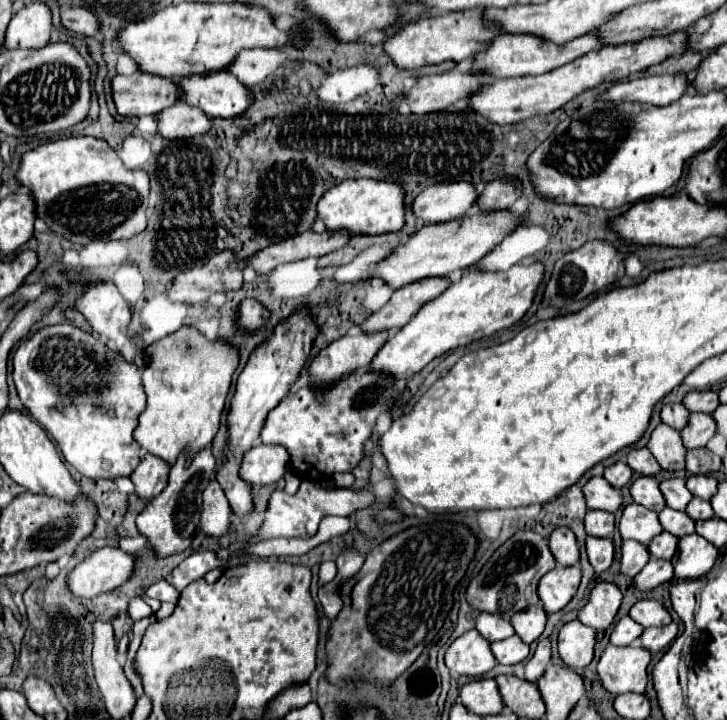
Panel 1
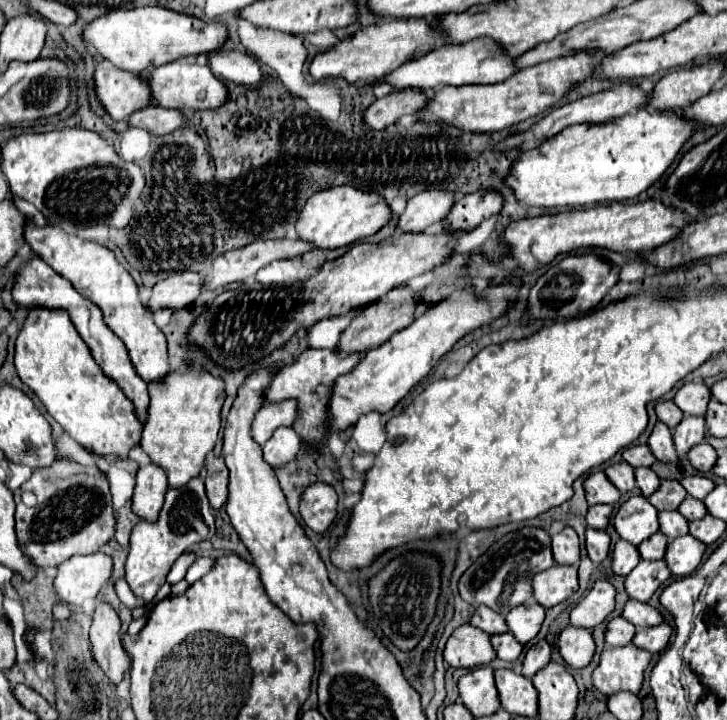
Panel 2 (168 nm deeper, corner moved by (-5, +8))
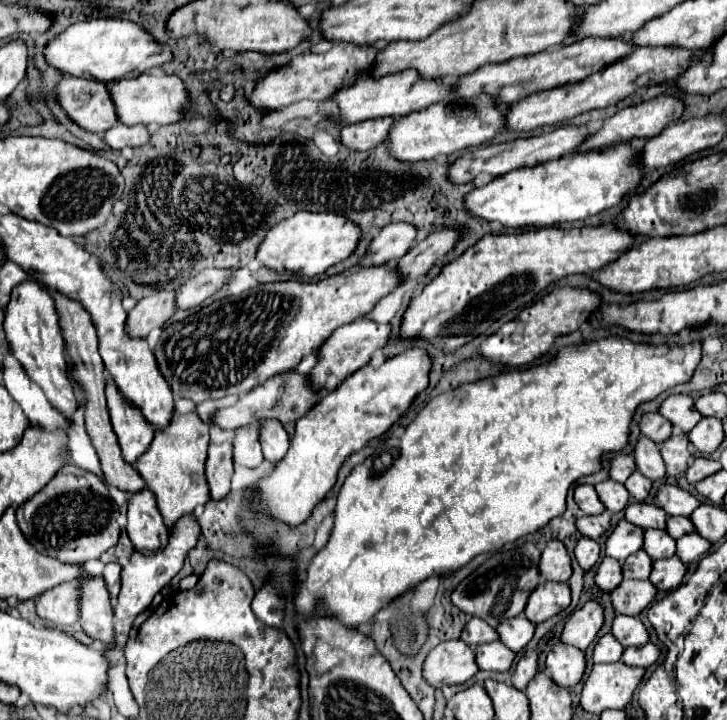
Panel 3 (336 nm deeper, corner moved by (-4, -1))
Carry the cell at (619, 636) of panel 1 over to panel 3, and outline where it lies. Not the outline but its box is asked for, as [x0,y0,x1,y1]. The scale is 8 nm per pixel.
[593,634,623,664]

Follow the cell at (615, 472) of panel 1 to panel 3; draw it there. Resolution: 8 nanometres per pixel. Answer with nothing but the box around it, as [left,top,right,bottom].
[595,480,629,514]

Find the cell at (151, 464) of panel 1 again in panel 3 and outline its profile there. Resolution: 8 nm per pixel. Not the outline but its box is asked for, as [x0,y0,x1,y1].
[127,490,169,554]

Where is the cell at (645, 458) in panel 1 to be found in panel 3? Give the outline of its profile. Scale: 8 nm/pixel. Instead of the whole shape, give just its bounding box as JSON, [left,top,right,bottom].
[609,454,635,482]

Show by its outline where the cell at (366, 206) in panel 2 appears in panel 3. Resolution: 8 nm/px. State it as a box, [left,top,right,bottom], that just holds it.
[257,212,361,278]

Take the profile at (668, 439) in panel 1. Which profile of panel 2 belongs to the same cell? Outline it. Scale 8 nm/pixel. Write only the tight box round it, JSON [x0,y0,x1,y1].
[648,423,678,463]

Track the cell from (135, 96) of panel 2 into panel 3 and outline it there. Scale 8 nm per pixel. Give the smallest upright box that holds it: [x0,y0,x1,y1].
[55,78,117,134]

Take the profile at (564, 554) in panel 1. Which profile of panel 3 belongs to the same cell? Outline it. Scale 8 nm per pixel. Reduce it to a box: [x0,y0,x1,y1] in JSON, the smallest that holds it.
[539,540,571,582]

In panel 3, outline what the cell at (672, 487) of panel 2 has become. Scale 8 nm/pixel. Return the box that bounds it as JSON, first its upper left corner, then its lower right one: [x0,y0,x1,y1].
[625,502,667,530]

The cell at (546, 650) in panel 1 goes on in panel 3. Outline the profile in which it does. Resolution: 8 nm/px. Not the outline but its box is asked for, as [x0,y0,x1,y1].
[511,650,537,691]

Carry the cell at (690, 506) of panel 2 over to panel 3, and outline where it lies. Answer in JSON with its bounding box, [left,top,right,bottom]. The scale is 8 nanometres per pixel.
[667,516,695,538]

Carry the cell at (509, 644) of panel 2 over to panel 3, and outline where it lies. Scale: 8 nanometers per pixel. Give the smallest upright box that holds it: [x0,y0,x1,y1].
[475,640,515,672]

